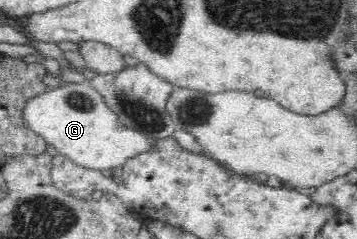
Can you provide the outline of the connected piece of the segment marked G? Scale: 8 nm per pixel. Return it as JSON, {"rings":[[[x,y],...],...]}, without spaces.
{"rings":[[[90,81],[45,88],[39,94],[24,99],[21,102],[20,123],[44,144],[52,145],[57,155],[67,157],[76,165],[102,171],[122,168],[127,159],[154,149],[158,144],[155,135],[150,136],[123,125]]]}

